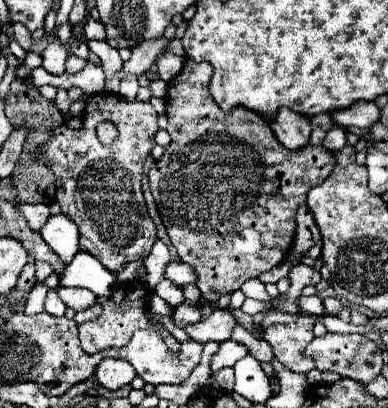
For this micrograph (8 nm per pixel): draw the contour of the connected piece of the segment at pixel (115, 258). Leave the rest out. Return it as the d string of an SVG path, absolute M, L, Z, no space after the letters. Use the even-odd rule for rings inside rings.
M98 93L86 101L82 113L82 129L70 129L68 125L60 125L52 131L50 139L38 145L34 155L42 157L46 167L56 175L56 201L62 207L62 213L70 217L80 229L80 249L92 253L108 271L120 271L122 263L144 259L152 251L152 245L158 241L156 225L146 211L146 201L142 195L142 169L144 161L154 149L154 135L158 131L158 113L150 105L150 101L126 101L114 93ZM100 121L112 121L118 127L118 139L112 147L104 147L96 139L96 125Z

